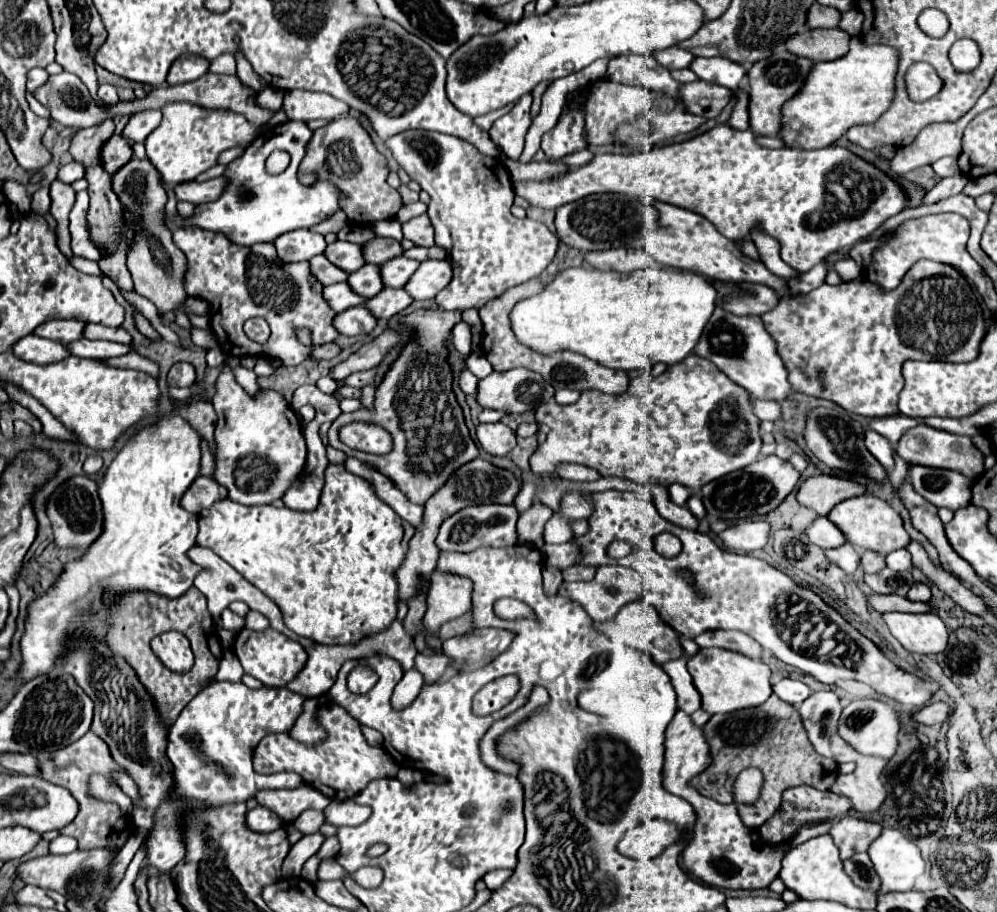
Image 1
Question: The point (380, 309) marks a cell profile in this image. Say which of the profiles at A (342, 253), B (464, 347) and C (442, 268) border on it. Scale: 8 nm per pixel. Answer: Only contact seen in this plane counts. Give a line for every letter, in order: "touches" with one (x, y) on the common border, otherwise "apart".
A: apart
B: apart
C: touches (408, 293)

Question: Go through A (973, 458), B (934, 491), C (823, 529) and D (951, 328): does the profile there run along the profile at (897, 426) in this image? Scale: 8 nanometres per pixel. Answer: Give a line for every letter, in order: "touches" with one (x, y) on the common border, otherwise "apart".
A: touches (906, 431)
B: apart
C: apart
D: touches (884, 415)

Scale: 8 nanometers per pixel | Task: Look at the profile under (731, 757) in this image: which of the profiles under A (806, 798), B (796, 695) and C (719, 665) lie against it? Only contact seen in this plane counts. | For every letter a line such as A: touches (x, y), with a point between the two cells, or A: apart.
A: touches (787, 789)
B: touches (785, 701)
C: touches (743, 708)

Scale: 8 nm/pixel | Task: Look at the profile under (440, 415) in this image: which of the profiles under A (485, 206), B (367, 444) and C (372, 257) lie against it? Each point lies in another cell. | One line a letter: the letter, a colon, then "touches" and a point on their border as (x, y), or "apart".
A: touches (450, 309)
B: touches (368, 421)
C: apart

